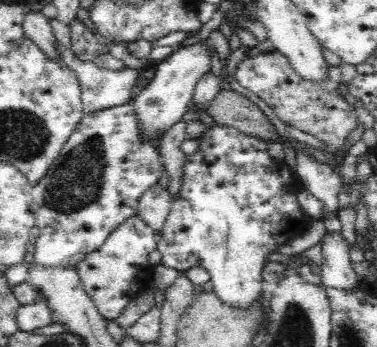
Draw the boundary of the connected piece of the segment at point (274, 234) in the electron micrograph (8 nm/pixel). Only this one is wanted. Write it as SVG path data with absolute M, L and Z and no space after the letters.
M215 124L215 126L208 126L207 132L200 138L195 139L199 143L199 151L191 156L187 155L185 158L185 166L183 166L183 184L176 199L172 199L171 208L168 217L165 221L165 226L162 230L162 238L158 240L156 249L162 254L161 263L171 268L176 268L178 271L186 271L193 266L204 268L210 274L210 281L213 289L219 299L223 303L231 305L231 307L243 307L248 309L262 294L261 283L262 272L264 264L267 262L265 259L268 254L282 245L287 244L297 234L301 234L310 226L310 219L303 214L301 206L297 201L297 194L303 190L302 183L293 170L286 164L284 160L274 160L269 156L267 148L268 143L253 136L246 136L244 133L237 131L237 128Z

